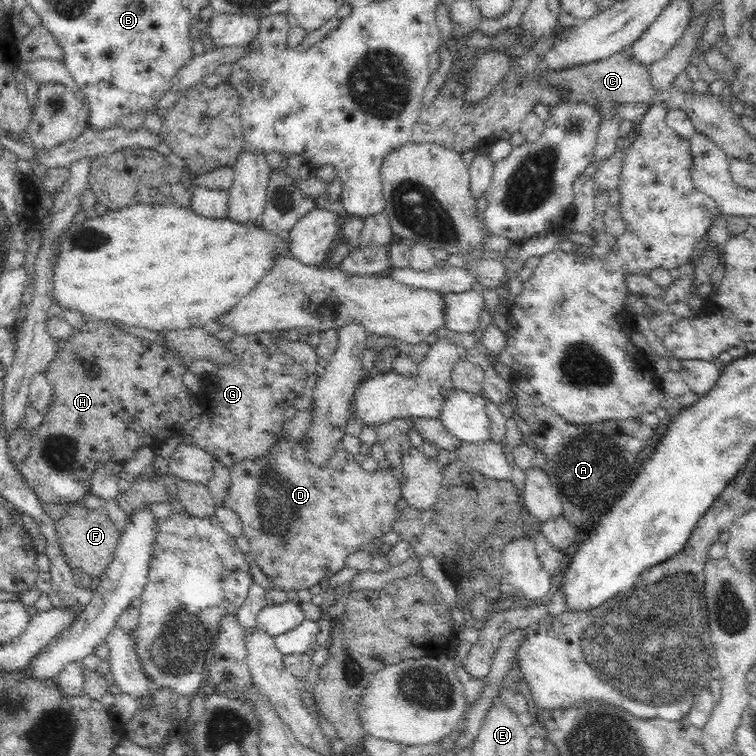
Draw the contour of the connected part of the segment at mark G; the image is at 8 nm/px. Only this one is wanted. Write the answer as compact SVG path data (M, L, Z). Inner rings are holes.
M305 328L273 331L272 333L259 333L248 335L236 335L232 342L226 342L226 349L235 352L240 359L238 364L220 365L218 372L200 377L199 392L193 395L197 404L201 407L199 424L197 430L191 436L194 445L206 453L217 458L226 468L231 469L236 462L246 459L264 456L275 444L277 435L282 432L286 417L284 410L294 404L294 400L300 396L305 389L306 378L309 376L296 376L294 360L277 348L274 342L277 339L288 339L290 341L306 343L314 348L321 344L321 332Z

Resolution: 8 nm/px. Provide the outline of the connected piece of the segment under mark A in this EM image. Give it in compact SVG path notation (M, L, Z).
M510 381L511 396L516 399L519 406L519 414L523 420L531 426L533 442L546 460L545 471L550 477L562 503L562 516L574 522L576 526L586 524L590 529L592 524L608 512L616 498L622 494L622 486L630 487L639 473L639 466L644 457L644 448L650 445L655 430L653 427L640 422L638 419L606 420L598 423L581 425L570 424L558 413L536 399L530 399L528 395L517 385Z

